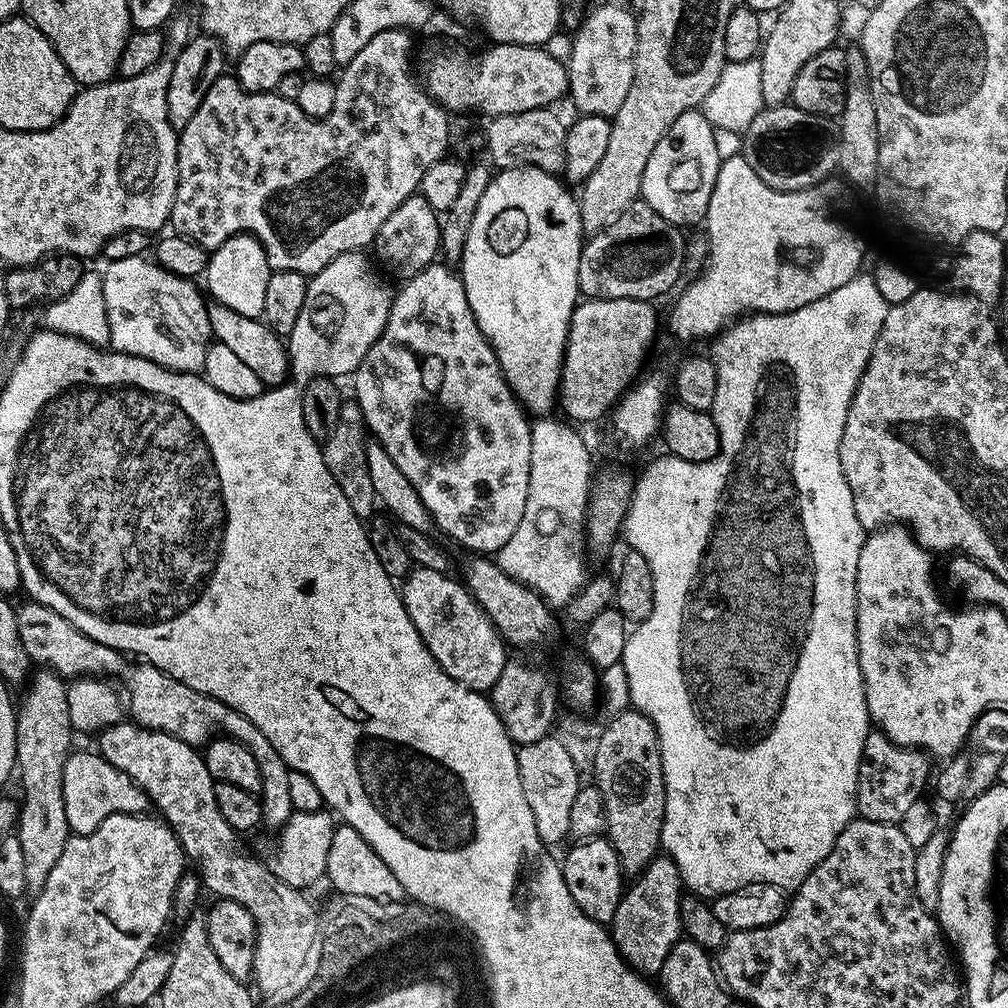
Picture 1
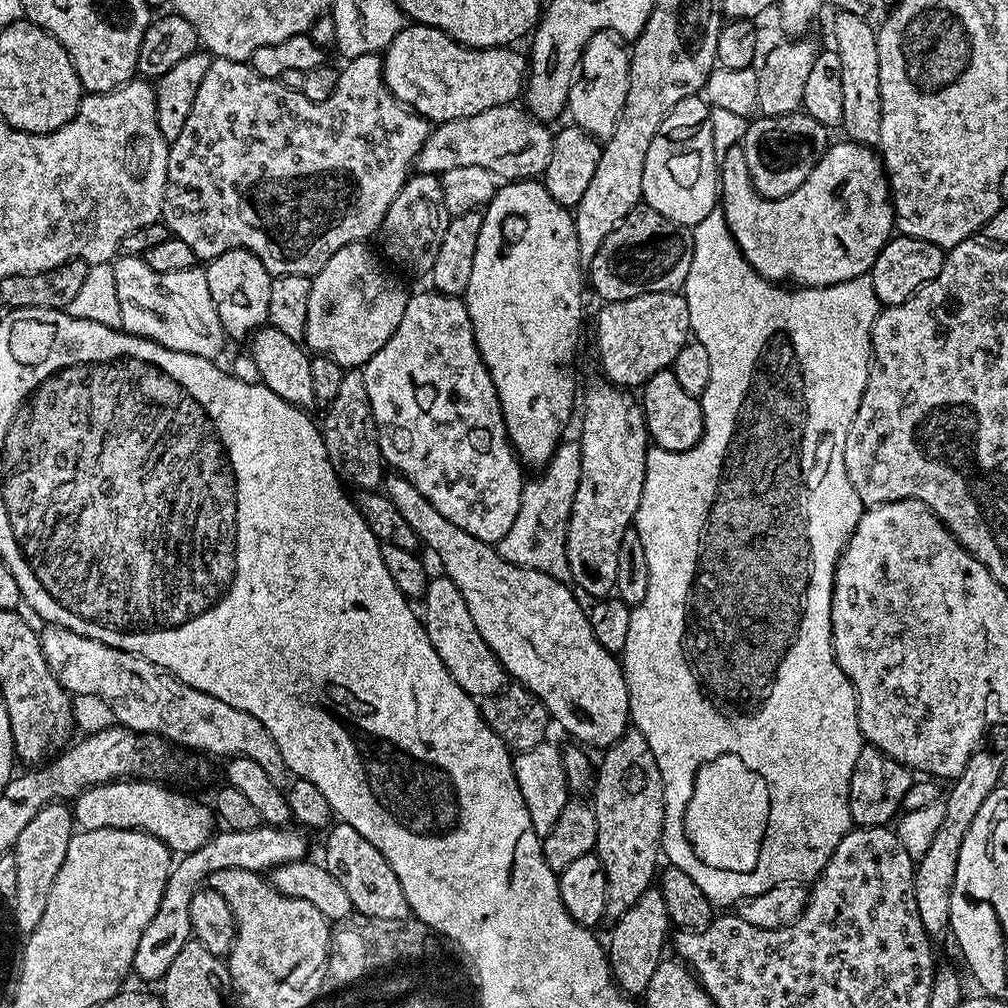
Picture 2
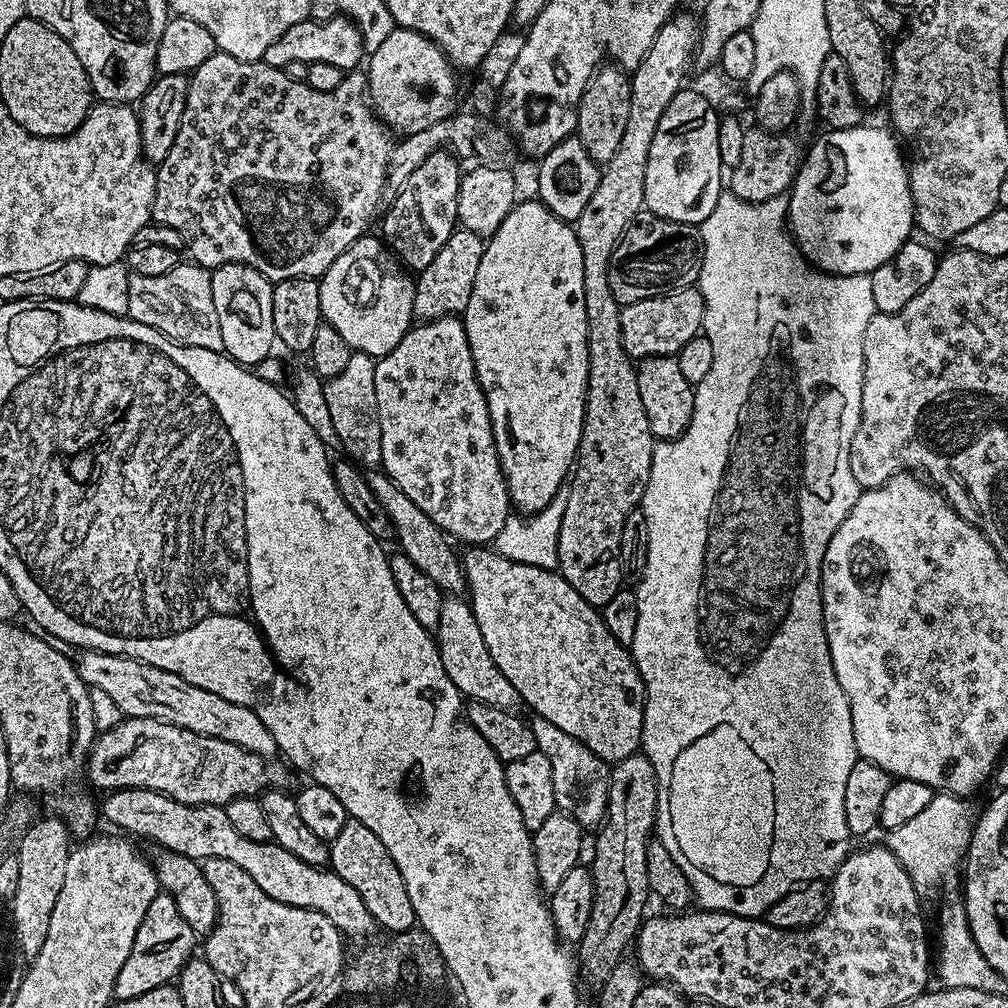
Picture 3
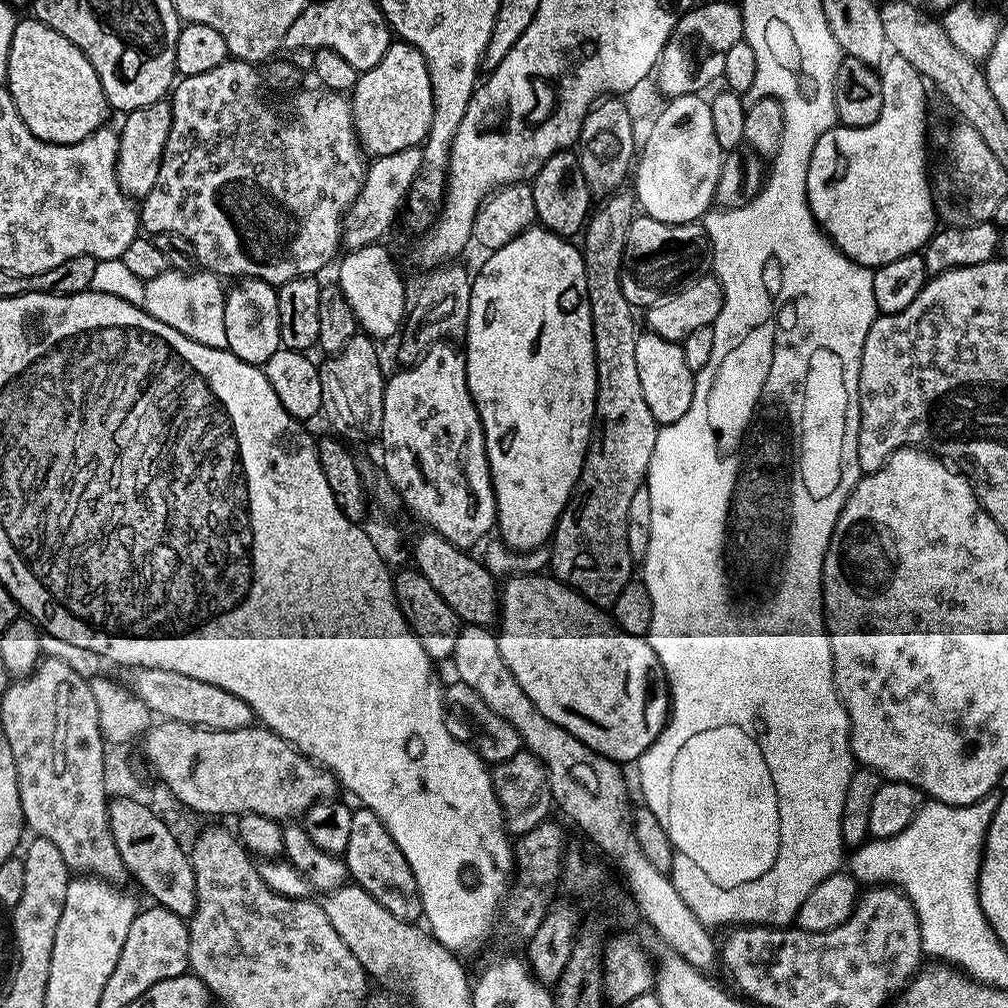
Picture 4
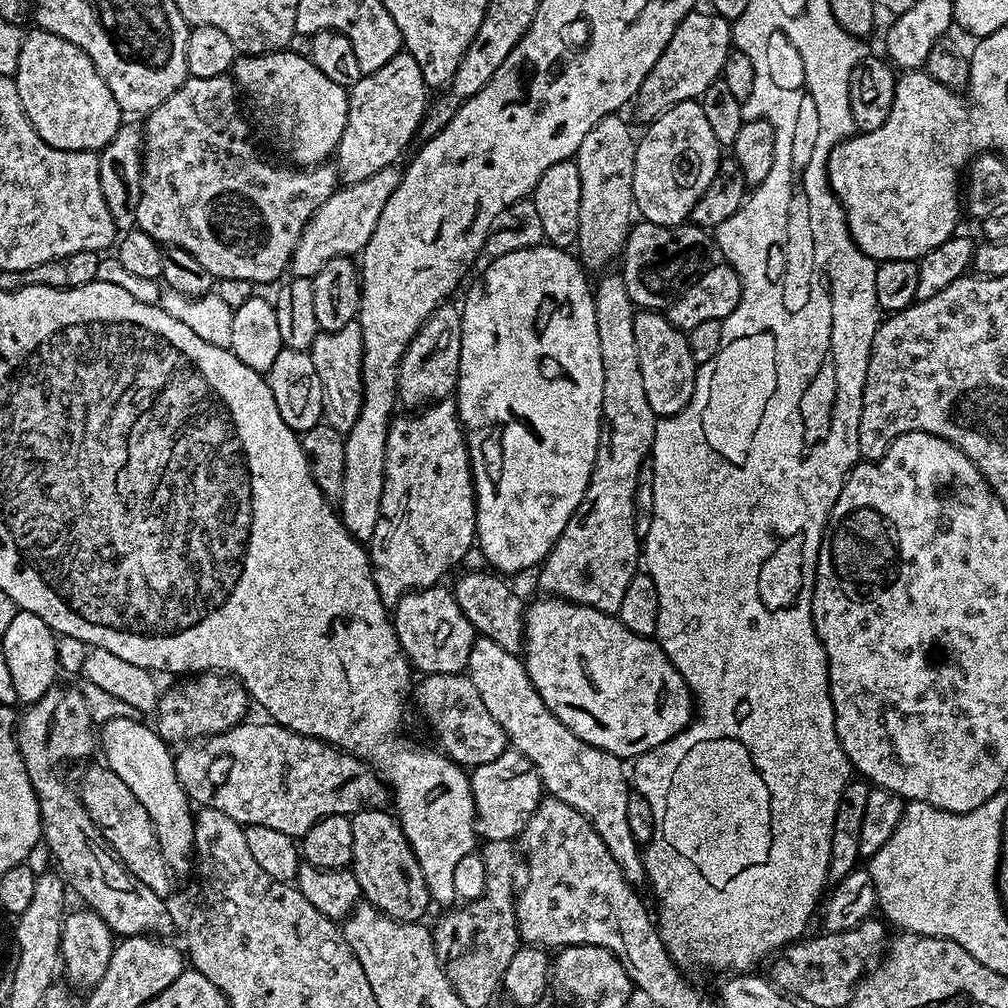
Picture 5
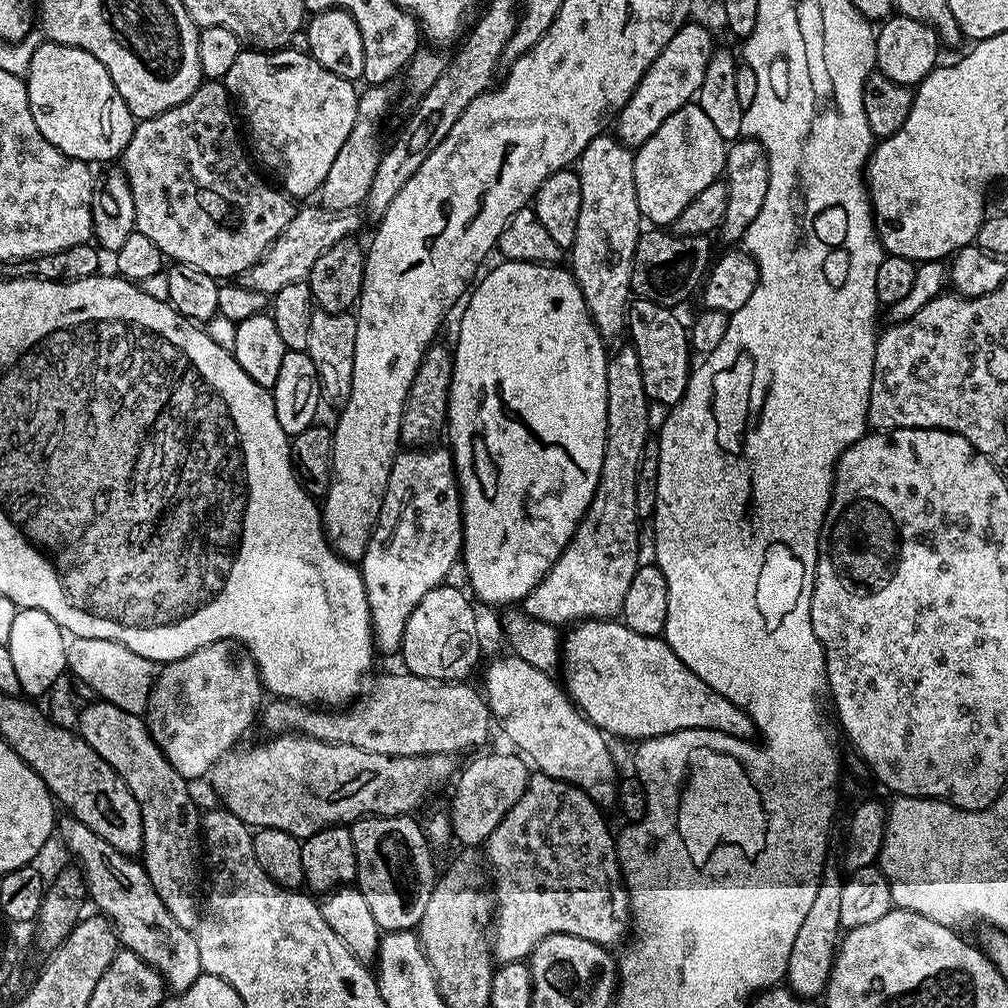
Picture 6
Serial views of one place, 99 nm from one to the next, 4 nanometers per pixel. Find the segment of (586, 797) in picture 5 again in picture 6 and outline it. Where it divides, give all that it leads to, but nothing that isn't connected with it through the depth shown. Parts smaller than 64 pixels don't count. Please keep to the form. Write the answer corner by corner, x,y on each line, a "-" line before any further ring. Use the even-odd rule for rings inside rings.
515,654
507,655
498,657
485,670
484,684
482,683
484,698
488,701
488,708
492,711
493,721
498,725
499,731
501,728
508,735
509,742
513,744
511,747
521,757
527,758
536,772
544,772
550,778
581,788
601,806
615,805
618,775
616,776
616,760
608,749
609,737
584,717
584,713
569,700
567,691
557,681
556,685
549,673
530,666
530,662

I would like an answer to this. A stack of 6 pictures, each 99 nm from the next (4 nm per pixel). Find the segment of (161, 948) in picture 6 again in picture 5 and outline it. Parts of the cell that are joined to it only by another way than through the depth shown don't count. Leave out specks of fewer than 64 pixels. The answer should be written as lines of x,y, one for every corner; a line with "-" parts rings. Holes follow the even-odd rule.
53,686
49,691
38,698
32,704
23,709
25,711
18,716
18,723
14,728
16,745
20,751
22,762
26,766
26,774
30,778
30,786
34,786
34,794
38,798
38,810
40,811
40,835
43,843
48,843
48,848
52,851
52,856
56,859
55,867
61,876
64,877
65,885
72,888
85,900
87,907
93,912
97,912
106,922
106,926
117,937
142,936
151,934
157,938
171,937
172,932
172,912
168,909
168,900
165,897
154,894
150,886
138,882
130,870
120,860
120,857
112,851
111,846
106,842
106,838
96,828
94,818
82,806
79,791
70,781
64,777
64,767
72,764
75,760
87,761
88,755
94,748
94,721
90,710
84,701
84,695
80,693
79,687
60,688

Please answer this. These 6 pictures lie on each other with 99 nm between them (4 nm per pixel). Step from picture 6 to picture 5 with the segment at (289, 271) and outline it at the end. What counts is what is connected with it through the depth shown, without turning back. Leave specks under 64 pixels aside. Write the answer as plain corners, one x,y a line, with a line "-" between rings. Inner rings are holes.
393,166
378,170
378,174
370,174
370,178
357,184
337,187
304,227
304,233
300,235
300,241
292,255
291,275
296,278
311,278
318,274
318,270
322,270
322,266
326,266
326,262
330,262
330,258
352,258
363,253
366,242
370,242
370,234
374,234
378,218
382,218
382,210
386,202
390,202
390,194
394,194
401,175
401,169

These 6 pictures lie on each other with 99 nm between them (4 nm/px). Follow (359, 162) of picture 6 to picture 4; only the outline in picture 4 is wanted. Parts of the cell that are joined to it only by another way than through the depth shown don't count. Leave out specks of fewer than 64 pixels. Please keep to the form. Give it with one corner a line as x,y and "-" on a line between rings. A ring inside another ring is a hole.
394,42
382,54
382,62
370,70
359,73
356,78
356,87
350,93
352,106
352,124
356,128
356,138
361,148
369,157
398,154
398,150
420,148
430,130
432,117
432,87
430,74
422,54
414,46
403,42

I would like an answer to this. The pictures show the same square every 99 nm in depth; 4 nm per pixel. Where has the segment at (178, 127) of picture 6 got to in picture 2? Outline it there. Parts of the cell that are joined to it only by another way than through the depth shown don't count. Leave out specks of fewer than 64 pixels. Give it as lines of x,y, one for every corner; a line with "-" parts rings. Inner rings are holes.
379,55
359,56
348,60
345,65
345,68
339,69
340,77
334,94
330,94
330,98
322,102
314,102
306,98
303,92
288,89
280,84
279,79
271,80
258,75
251,63
243,60
213,59
210,70
206,70
206,78
202,78
202,86
198,86
194,106
190,106
190,118
186,118
182,134
178,134
178,138
171,141
168,149
168,173
162,213
162,223
175,239
186,242
186,246
194,250
197,261
207,262
218,254
226,254
226,250
245,248
258,257
273,278
286,274
313,277
322,271
326,262
330,262
330,258
334,258
334,254
338,254
338,250
342,250
342,246
367,241
367,236
375,237
379,233
380,224
390,204
410,177
410,169
415,165
416,155
426,142
430,124
423,116
419,116
408,105
392,96
384,81
384,62

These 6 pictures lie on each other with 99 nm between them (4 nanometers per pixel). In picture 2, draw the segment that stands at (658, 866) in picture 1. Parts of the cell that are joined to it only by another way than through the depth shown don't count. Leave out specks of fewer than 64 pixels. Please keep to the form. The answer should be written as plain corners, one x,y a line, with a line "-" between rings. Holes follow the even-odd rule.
653,886
622,914
612,928
608,940
606,936
606,951
608,954
608,965
612,971
612,981
625,996
633,998
643,997
644,992
650,986
650,978
654,970
658,970
661,960
665,959
664,943
669,943
670,921
663,902
659,887

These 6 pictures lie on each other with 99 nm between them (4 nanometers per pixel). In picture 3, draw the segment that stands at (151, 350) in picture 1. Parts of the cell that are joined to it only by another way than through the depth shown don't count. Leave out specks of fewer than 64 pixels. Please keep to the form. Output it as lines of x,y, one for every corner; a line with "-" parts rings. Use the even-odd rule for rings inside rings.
182,262
174,270
158,274
158,278
130,275
128,315
184,346
224,352
218,313
214,311
212,272
195,262

